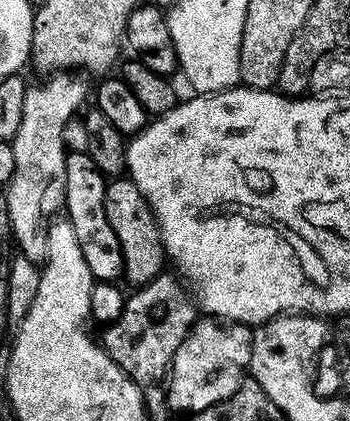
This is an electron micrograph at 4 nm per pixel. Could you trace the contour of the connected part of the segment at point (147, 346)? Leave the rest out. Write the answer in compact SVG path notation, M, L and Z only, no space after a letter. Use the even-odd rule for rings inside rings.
M162 273L154 277L147 285L136 288L125 300L125 309L117 320L110 322L104 329L105 339L103 346L109 356L114 359L129 377L142 388L148 389L152 383L157 383L166 378L173 365L173 358L179 345L189 335L193 324L199 318L199 307L191 294L190 288L176 274Z

